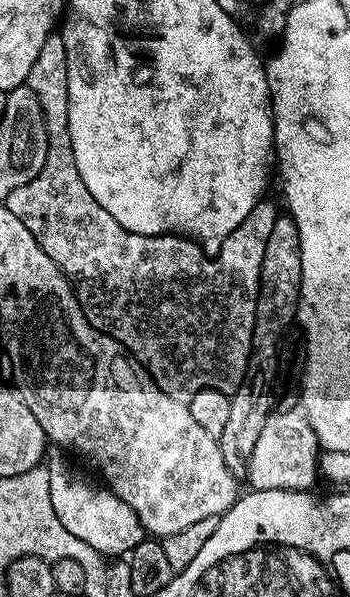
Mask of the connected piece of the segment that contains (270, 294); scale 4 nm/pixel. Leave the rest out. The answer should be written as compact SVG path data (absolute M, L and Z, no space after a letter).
M279 216L275 226L271 228L271 235L263 250L263 259L260 262L260 284L256 296L255 325L252 326L252 346L248 354L247 370L239 387L230 395L230 417L226 421L223 434L220 436L221 449L223 450L223 462L227 462L227 470L231 470L234 476L241 478L245 476L245 468L249 465L249 455L255 446L255 438L259 438L259 430L270 413L273 411L273 380L279 364L279 349L282 334L287 326L296 319L297 303L300 300L302 278L301 247L297 225L292 217Z

